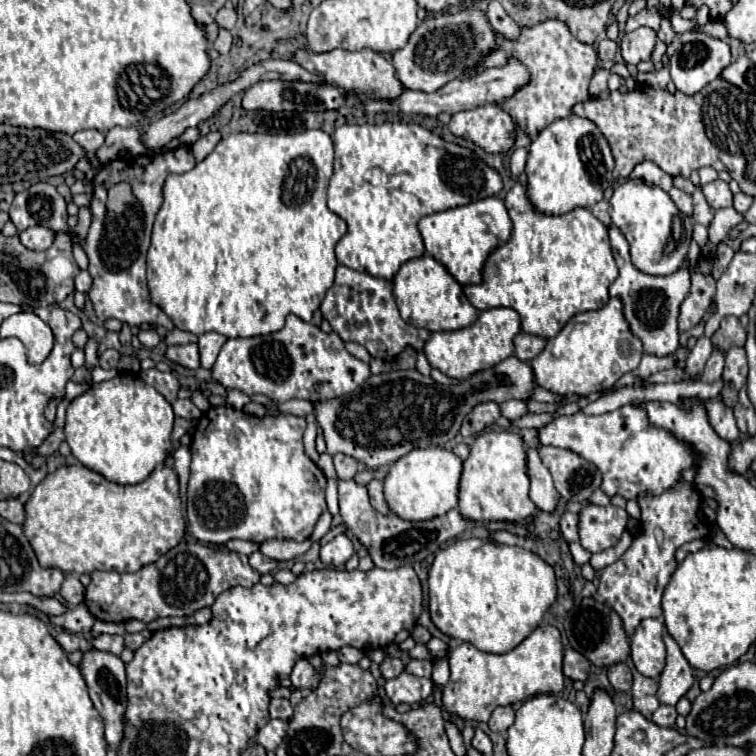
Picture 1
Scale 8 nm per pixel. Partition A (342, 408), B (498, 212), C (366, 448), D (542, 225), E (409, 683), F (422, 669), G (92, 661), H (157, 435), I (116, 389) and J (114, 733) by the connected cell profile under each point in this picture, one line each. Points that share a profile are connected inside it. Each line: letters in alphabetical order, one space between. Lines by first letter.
A C
B
D
E
F
G J
H I

